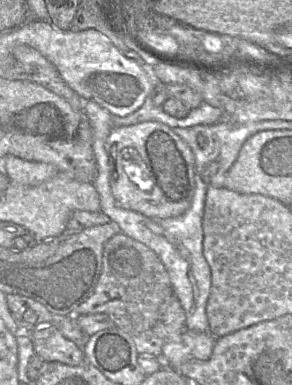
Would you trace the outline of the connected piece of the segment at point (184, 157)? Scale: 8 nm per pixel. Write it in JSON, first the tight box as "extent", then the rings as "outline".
{"extent":[105,121,196,219],"outline":[[[157,121],[113,128],[105,149],[110,161],[111,191],[122,208],[162,219],[180,216],[189,209],[196,186],[195,158],[172,128]]]}

